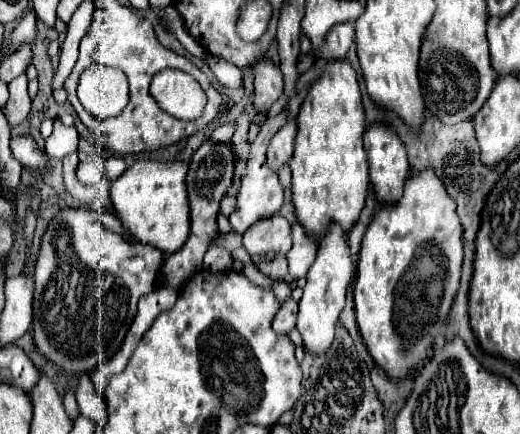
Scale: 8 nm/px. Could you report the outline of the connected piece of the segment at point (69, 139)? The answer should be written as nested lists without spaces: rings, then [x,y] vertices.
[[[60,119],[54,121],[54,131],[46,139],[46,153],[50,159],[64,159],[64,155],[78,149],[78,133],[74,127],[64,127]]]

